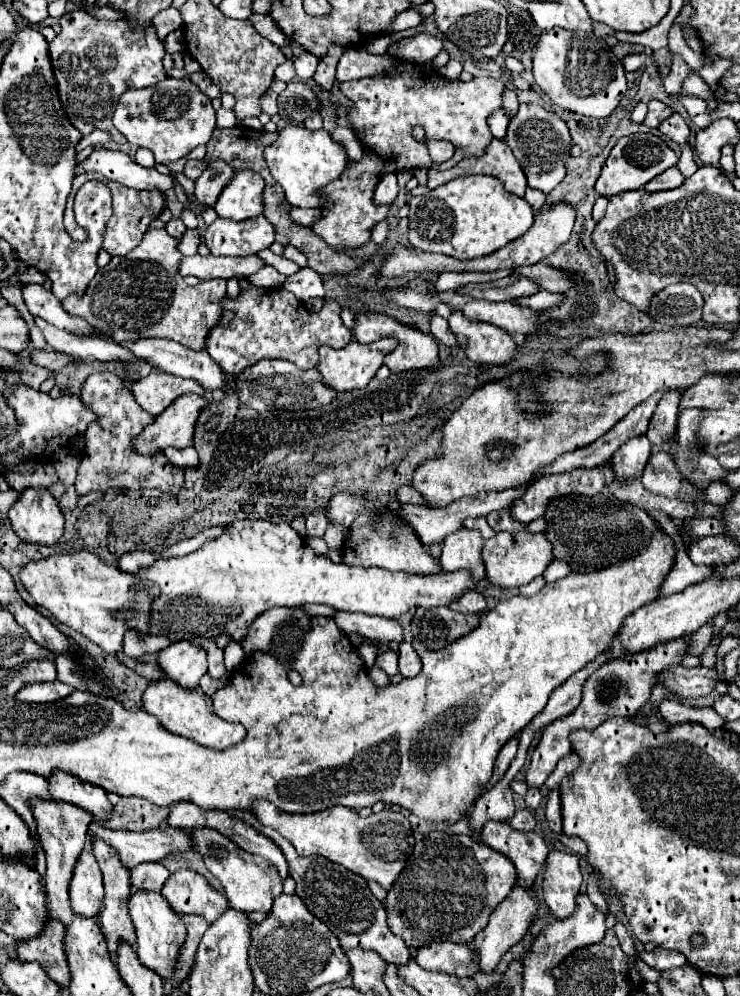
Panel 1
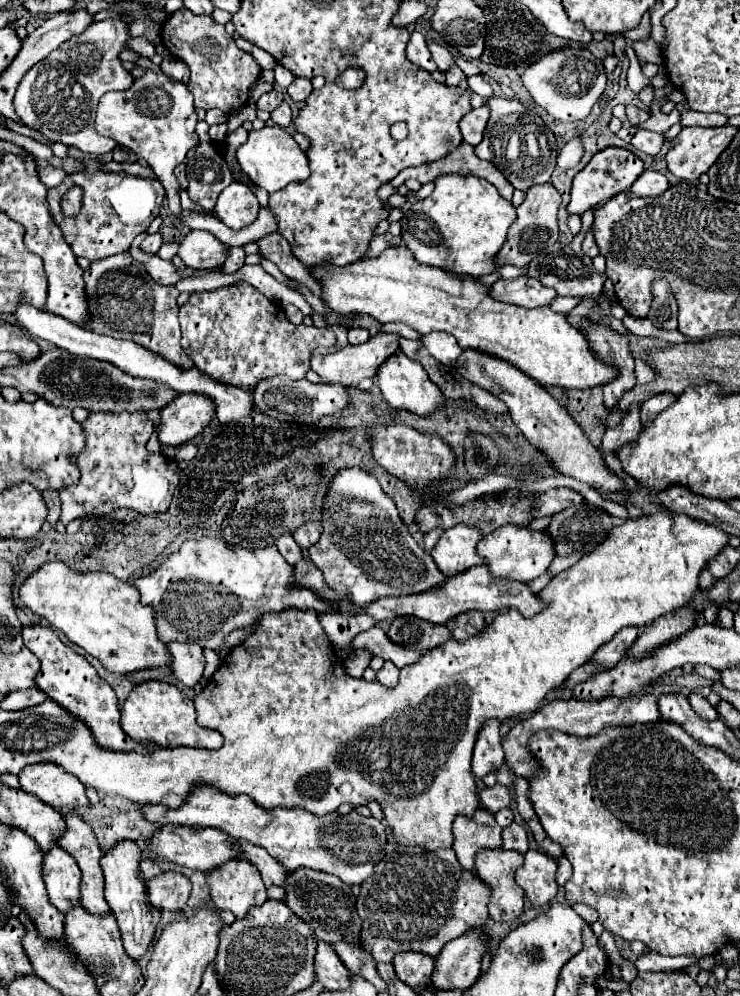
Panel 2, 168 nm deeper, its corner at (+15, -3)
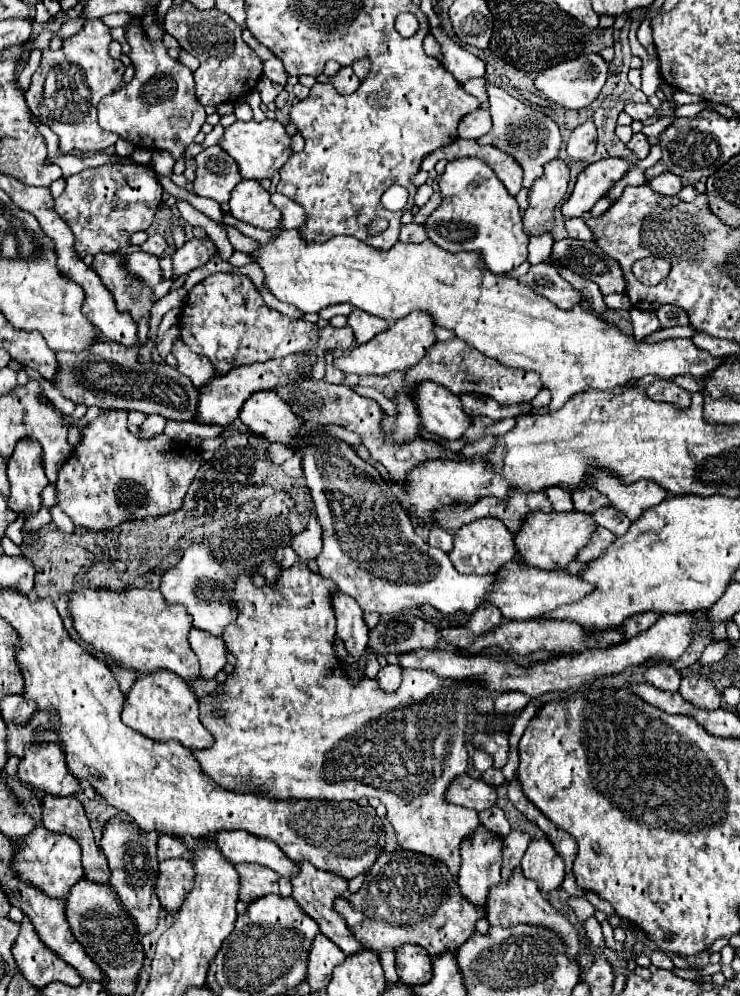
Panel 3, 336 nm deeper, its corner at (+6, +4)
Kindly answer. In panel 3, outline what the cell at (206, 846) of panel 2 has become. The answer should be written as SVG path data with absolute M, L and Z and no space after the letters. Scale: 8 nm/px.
M245 830L237 832L217 832L211 838L211 844L215 844L221 852L221 856L227 862L239 864L239 862L255 862L261 866L267 866L275 870L281 876L293 876L297 874L297 864L281 852L281 848L265 838L257 838Z

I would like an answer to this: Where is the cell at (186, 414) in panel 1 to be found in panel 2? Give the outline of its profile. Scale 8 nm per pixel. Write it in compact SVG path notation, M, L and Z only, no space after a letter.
M182 393L162 409L158 439L162 445L182 445L198 437L214 419L216 405L202 393Z

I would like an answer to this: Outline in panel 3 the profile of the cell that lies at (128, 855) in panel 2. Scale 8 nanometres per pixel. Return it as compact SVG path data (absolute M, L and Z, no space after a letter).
M113 818L113 822L105 824L103 840L101 840L101 850L105 852L111 868L111 886L119 894L121 904L135 918L139 934L153 932L161 912L161 904L155 896L155 880L159 870L157 866L159 862L155 856L157 838L159 838L157 832L145 832L135 822L121 822Z

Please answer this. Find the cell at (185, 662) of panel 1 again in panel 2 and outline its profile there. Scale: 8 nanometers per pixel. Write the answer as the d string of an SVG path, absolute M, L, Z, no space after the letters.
M170 643L168 645L170 653L172 653L172 671L174 675L186 685L186 687L194 687L204 671L206 659L204 659L204 651L200 645L192 645L192 643Z

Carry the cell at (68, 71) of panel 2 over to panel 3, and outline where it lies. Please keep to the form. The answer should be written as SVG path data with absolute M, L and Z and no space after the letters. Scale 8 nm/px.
M103 20L85 22L75 36L63 40L59 50L45 50L37 72L31 76L31 86L25 92L27 106L59 136L59 150L63 154L101 152L119 140L115 132L105 132L97 124L99 100L117 90L125 74L123 62L109 54L111 42L111 28Z

